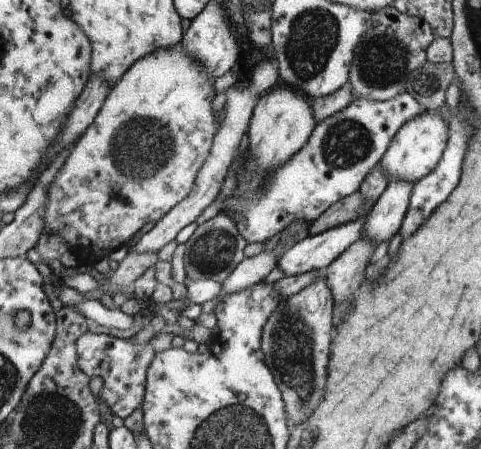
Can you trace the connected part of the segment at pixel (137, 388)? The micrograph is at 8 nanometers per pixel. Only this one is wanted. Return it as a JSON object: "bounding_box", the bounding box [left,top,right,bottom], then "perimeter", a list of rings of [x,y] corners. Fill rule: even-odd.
{"bounding_box":[77,331,156,419],"perimeter":[[[87,331],[80,336],[77,344],[81,370],[91,378],[103,378],[102,397],[110,404],[116,416],[124,419],[131,416],[139,406],[143,407],[148,386],[148,370],[156,355],[145,339],[138,338],[135,345],[128,339]]]}

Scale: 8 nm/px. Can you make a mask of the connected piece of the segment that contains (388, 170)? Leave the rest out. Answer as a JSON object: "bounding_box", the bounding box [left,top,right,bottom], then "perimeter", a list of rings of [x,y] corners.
{"bounding_box":[377,110,448,182],"perimeter":[[[438,110],[419,113],[417,117],[401,125],[377,165],[386,174],[388,182],[393,179],[417,181],[436,168],[447,142],[448,123],[443,122]]]}

